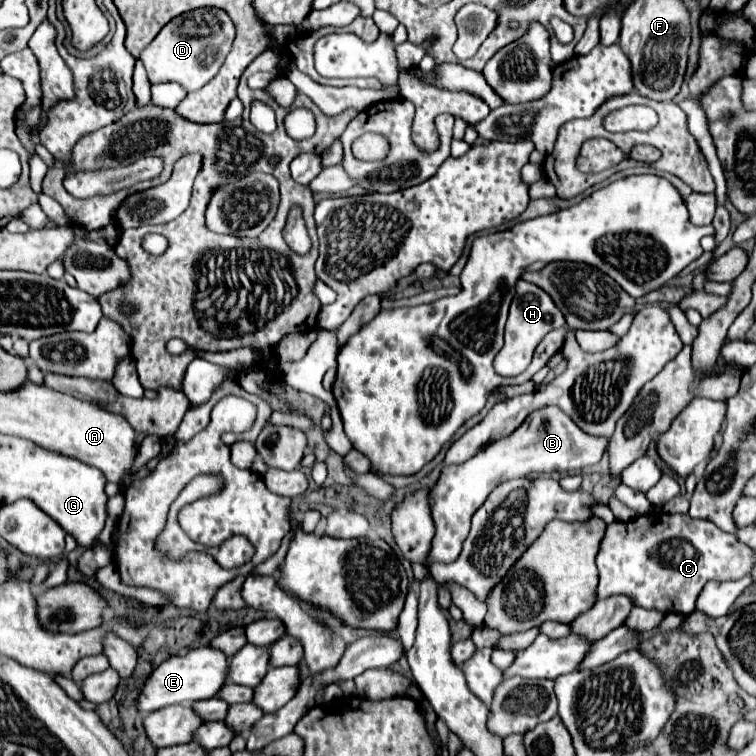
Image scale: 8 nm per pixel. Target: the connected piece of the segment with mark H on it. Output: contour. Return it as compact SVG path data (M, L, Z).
M519 280L517 286L515 286L515 296L513 296L511 310L509 310L509 320L507 320L507 326L505 326L505 346L495 356L495 362L493 362L495 372L501 374L501 376L521 374L529 366L531 356L533 356L537 344L541 342L541 338L547 332L551 332L555 328L561 328L561 326L565 326L565 316L553 304L551 296L545 294L535 284Z

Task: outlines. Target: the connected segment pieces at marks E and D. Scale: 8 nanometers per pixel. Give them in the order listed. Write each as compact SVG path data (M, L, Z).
M211 646L195 648L187 656L171 656L161 662L145 680L141 694L137 696L137 710L141 714L149 714L171 704L191 704L195 700L213 698L225 684L227 666L229 658L221 650L215 650Z
M201 8L173 18L141 52L141 62L151 84L177 82L187 92L193 92L203 88L219 72L231 50L233 40L235 28L229 16L217 8Z

